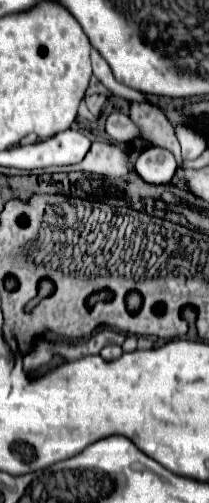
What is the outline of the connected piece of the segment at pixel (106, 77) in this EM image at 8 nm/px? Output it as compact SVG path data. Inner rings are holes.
M92 50L92 68L94 68L94 76L96 76L114 96L120 96L120 98L126 98L126 100L146 100L140 92L136 92L136 90L120 84L120 82L114 78L110 66L98 56L96 50Z

